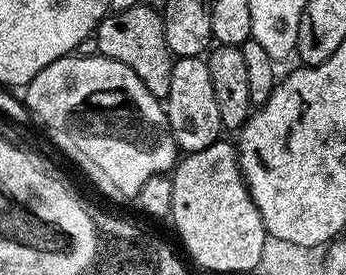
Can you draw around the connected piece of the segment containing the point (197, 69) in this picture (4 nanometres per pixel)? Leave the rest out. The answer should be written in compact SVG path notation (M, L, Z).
M184 55L174 60L165 110L180 152L200 151L220 142L223 126L217 113L217 97L213 97L213 81L207 72L206 62L201 61L200 56Z

